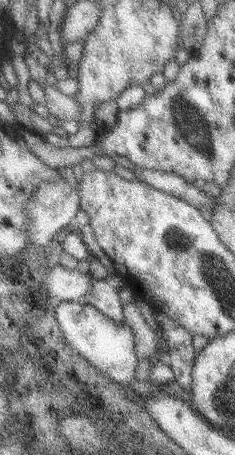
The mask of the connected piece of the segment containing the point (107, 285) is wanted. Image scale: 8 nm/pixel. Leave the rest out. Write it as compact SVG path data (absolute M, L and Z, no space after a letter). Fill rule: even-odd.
M109 274L105 279L91 278L89 293L87 293L83 303L97 309L99 313L105 315L115 324L123 326L125 324L121 315L122 305L117 293L121 286L121 279L116 277L115 274Z

